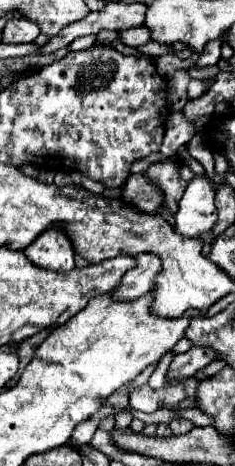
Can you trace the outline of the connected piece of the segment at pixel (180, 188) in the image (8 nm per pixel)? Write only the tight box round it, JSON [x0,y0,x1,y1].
[147,163,185,213]

